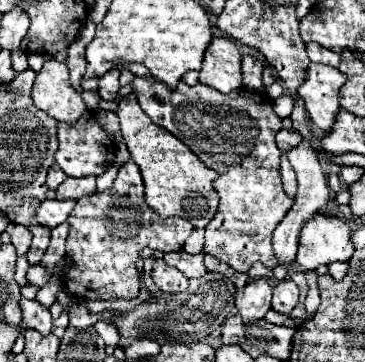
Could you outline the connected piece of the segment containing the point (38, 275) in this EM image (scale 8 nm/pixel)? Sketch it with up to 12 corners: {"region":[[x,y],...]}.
{"region":[[31,265],[27,279],[31,285],[45,287],[51,281],[43,265]]}

